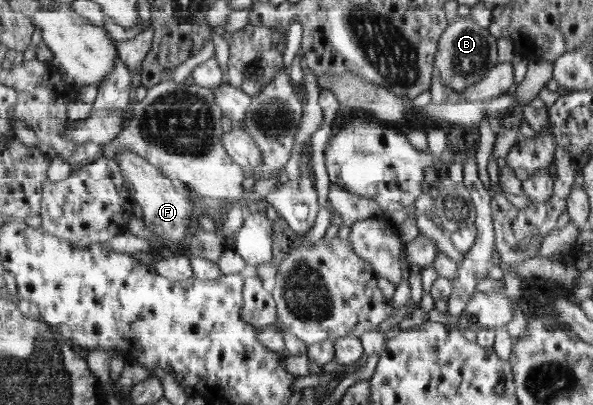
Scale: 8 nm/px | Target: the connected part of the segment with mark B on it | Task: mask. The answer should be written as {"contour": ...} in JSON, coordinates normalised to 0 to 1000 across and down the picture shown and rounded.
{"contour":[[[791,40],[771,44],[755,62],[742,94],[740,126],[734,138],[734,168],[740,173],[749,207],[774,230],[806,207],[840,156],[838,96]]]}

